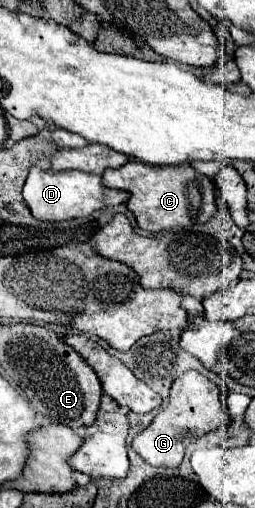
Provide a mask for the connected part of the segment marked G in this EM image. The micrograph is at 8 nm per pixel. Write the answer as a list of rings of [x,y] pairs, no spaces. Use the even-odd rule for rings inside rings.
[[[186,371],[172,383],[168,405],[154,417],[154,421],[142,433],[134,437],[132,447],[146,463],[154,467],[178,467],[184,459],[184,447],[190,439],[206,435],[226,423],[228,411],[220,387],[214,381],[208,381],[198,371]]]

